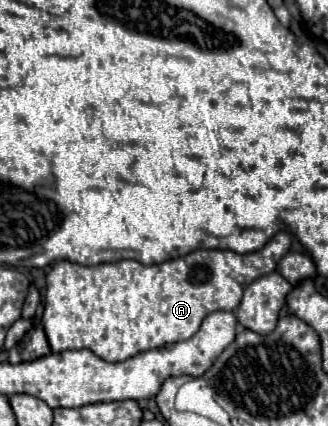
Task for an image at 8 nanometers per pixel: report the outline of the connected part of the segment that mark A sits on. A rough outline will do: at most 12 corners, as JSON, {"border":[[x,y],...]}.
{"border":[[290,250],[54,264],[52,352],[106,362],[194,336]]}

